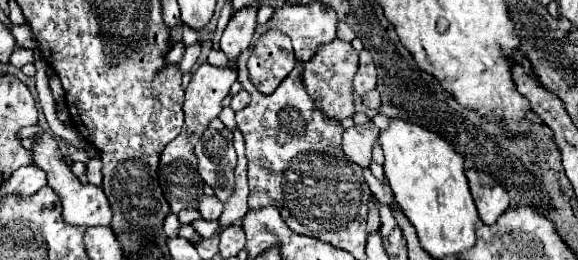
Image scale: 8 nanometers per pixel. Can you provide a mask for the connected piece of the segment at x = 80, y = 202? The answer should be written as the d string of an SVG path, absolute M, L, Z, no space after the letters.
M40 132L38 134L38 144L32 148L34 156L36 156L36 166L42 168L48 176L48 184L50 188L60 196L62 200L62 218L66 224L72 226L110 226L112 220L112 212L108 208L108 200L102 192L100 186L94 184L82 184L80 178L74 176L74 172L70 170L70 166L64 162L64 156L56 144L56 140L46 134Z

